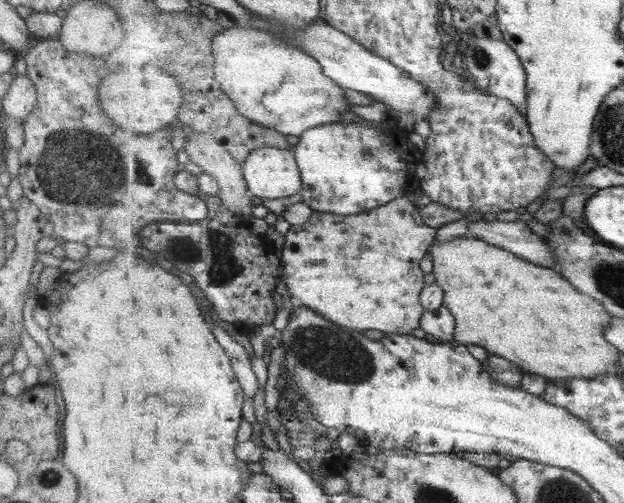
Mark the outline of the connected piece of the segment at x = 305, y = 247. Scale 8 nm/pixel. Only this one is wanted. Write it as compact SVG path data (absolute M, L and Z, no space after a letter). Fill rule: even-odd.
M400 197L394 199L391 203L377 207L375 209L366 211L357 215L337 215L329 212L314 212L311 219L307 223L301 225L291 225L288 232L284 236L283 248L280 251L281 265L282 265L282 281L287 285L288 291L291 293L291 297L295 303L299 304L299 299L305 307L317 311L319 315L325 315L329 321L335 321L335 323L341 323L345 327L351 327L351 329L367 331L367 329L377 329L383 334L401 334L407 335L415 329L421 327L421 320L424 318L426 312L425 306L422 303L421 294L425 289L425 273L421 271L419 263L423 261L423 257L430 253L431 246L436 240L438 234L438 228L429 227L423 217L419 215L419 207L409 198Z

